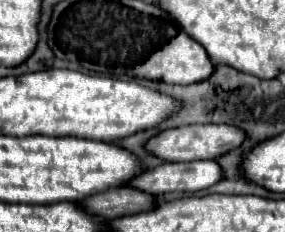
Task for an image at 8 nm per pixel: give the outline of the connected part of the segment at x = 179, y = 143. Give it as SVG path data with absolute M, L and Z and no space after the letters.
M179 126L169 128L145 142L145 150L165 162L193 162L193 160L213 160L231 148L239 146L245 140L241 130L233 130L233 126Z

